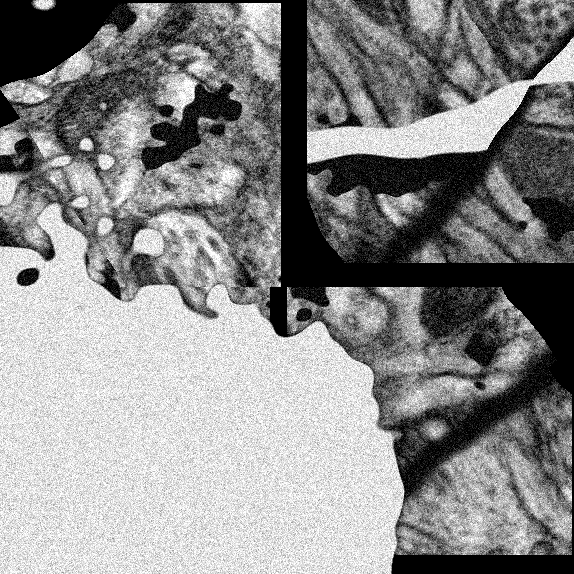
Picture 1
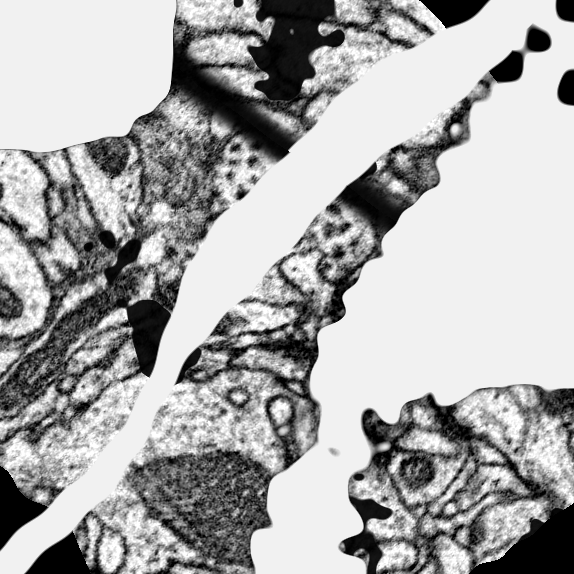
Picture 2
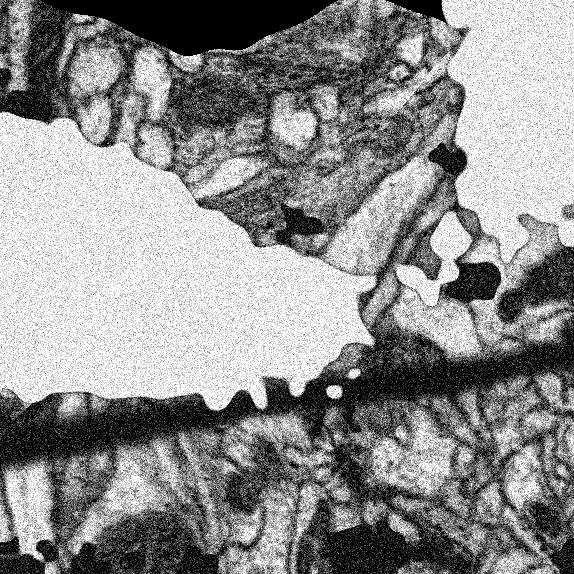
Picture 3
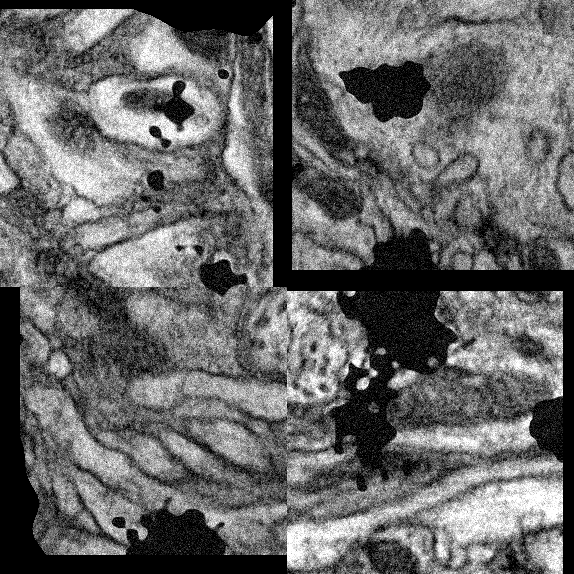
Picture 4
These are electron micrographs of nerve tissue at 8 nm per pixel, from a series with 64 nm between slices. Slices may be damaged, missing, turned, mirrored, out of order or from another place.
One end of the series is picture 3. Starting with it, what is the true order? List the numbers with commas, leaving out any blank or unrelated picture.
3, 1, 4, 2

